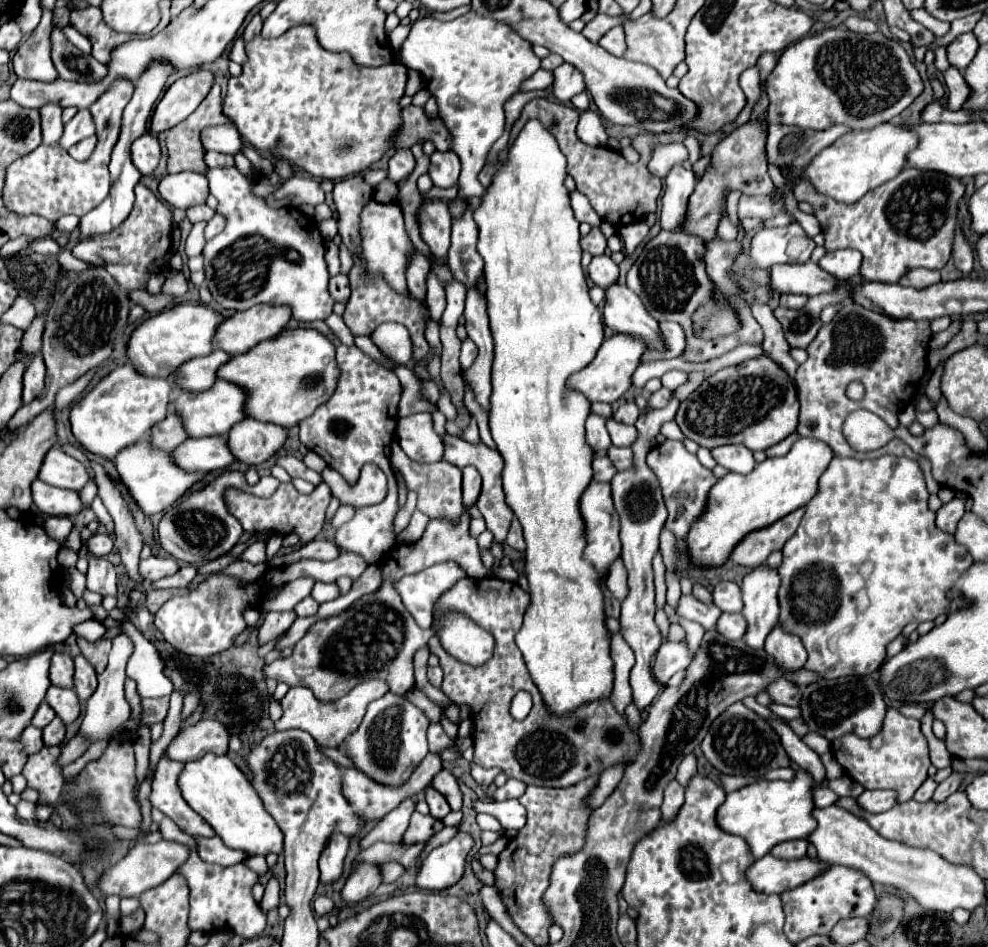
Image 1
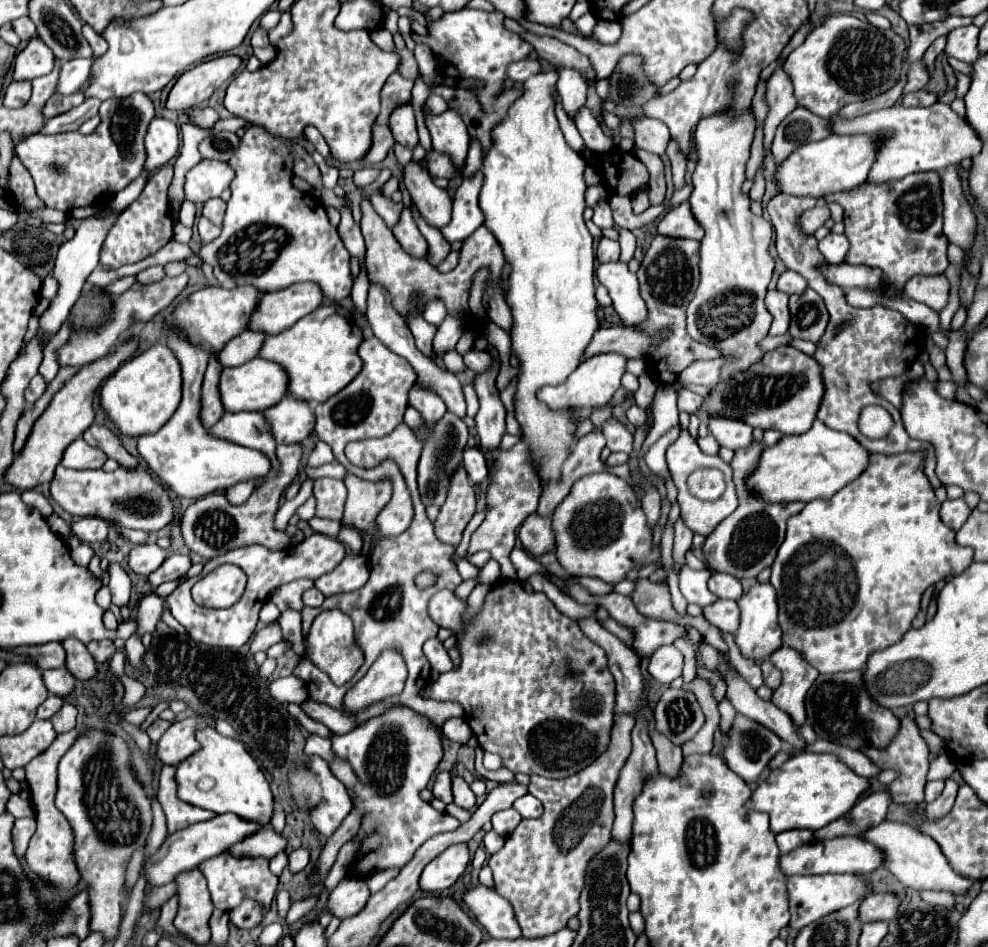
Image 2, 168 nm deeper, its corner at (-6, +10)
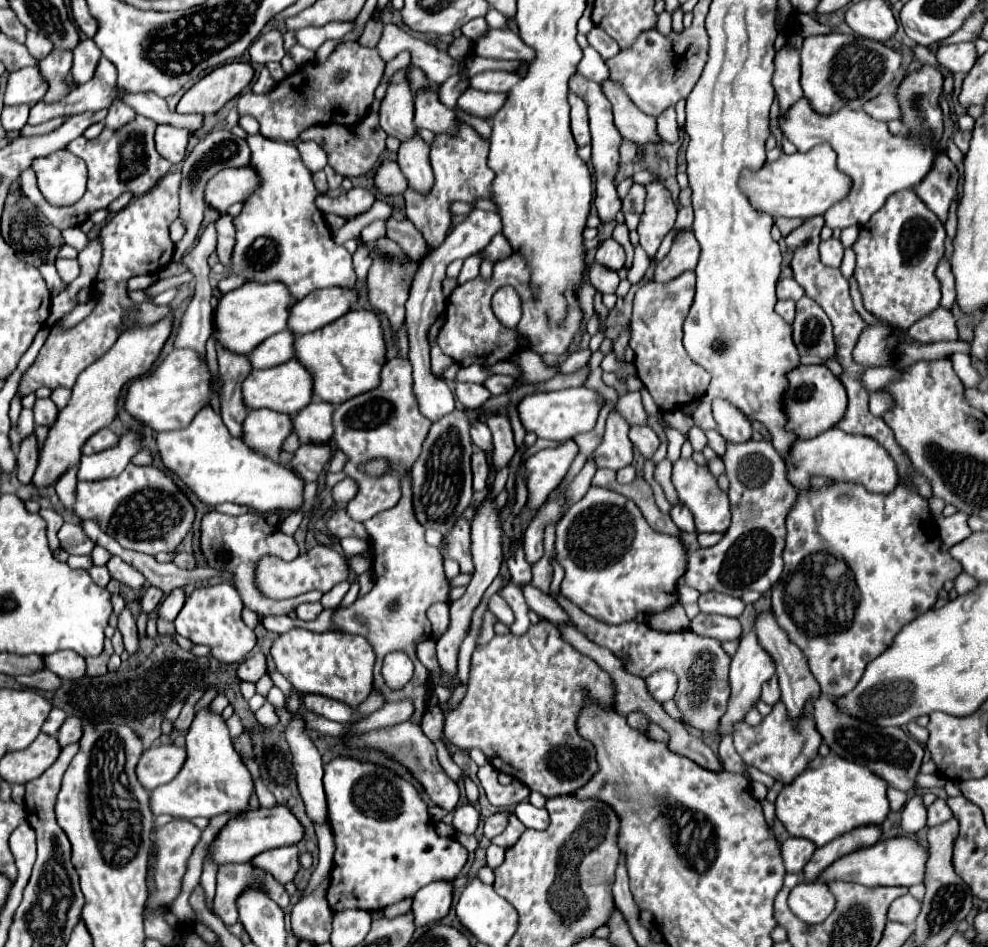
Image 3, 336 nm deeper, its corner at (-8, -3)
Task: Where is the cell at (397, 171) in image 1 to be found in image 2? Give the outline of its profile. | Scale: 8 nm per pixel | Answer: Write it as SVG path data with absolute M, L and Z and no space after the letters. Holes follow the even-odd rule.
M405 103L405 105L399 105L393 109L393 113L389 115L389 129L391 129L395 141L401 145L415 147L419 143L415 111L413 111L411 103Z

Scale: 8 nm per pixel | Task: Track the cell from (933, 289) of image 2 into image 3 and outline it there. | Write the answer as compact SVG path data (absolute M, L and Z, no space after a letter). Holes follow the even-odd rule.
M943 306L929 312L925 318L919 318L907 330L907 334L921 344L939 342L939 340L957 340L959 338L957 320L955 320L953 312L949 308L943 308Z

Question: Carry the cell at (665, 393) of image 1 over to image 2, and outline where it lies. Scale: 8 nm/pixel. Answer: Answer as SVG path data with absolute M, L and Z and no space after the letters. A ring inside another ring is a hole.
M681 389L679 391L679 411L685 411L689 415L699 413L701 401L703 401L703 397L693 393L693 391L689 391L689 389Z

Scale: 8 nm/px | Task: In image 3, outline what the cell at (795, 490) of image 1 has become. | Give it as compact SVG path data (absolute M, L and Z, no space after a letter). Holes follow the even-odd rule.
M831 428L811 440L797 440L787 452L785 466L789 484L793 484L799 492L807 492L815 476L829 478L833 482L855 482L865 486L867 492L883 494L891 492L899 484L895 462L893 458L889 458L883 446L867 436L853 436L839 428Z

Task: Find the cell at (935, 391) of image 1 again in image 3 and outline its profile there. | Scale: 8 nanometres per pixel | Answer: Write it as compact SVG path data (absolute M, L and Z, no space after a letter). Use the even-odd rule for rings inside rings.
M957 200L953 202L953 206L951 206L951 210L949 210L949 220L947 220L947 224L945 224L945 230L947 230L949 240L953 240L955 234L957 234Z

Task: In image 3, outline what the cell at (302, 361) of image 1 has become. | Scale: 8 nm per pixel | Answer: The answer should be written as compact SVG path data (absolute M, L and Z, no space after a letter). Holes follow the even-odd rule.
M349 310L339 320L305 336L297 336L293 352L295 360L299 360L313 376L313 396L333 406L373 390L379 384L379 372L385 362L381 324L371 310Z

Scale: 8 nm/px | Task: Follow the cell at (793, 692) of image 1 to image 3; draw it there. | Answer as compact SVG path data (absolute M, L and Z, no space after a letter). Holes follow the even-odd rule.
M773 676L769 682L763 684L763 692L761 692L761 700L765 704L775 704L779 700L779 684L777 684L777 678Z

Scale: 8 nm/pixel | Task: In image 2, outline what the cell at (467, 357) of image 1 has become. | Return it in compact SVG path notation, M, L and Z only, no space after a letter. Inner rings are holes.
M471 349L469 353L463 355L465 365L475 371L475 373L485 373L485 369L489 369L493 357L487 351L479 351L479 349Z

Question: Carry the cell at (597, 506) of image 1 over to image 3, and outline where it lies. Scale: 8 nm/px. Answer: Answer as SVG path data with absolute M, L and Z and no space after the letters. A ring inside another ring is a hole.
M591 486L587 494L579 502L575 502L557 522L555 552L557 562L565 570L561 594L605 624L623 624L635 618L637 612L649 614L677 602L675 582L685 574L687 558L687 550L683 548L679 538L655 532L633 500L601 486Z

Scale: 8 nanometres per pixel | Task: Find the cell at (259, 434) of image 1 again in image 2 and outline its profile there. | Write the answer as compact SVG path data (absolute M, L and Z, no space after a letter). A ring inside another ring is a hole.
M285 397L265 411L277 443L299 443L313 433L315 411L307 401Z

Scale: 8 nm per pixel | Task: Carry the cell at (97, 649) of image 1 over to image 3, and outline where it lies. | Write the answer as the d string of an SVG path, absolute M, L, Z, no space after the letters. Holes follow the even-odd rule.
M105 640L105 650L97 658L87 658L87 674L89 676L103 676L107 672L107 662L113 654L111 640Z

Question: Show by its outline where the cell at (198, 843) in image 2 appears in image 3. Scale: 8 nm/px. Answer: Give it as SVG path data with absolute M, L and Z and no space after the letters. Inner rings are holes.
M277 804L271 810L257 808L257 810L251 810L247 814L229 818L229 822L223 826L223 830L209 844L205 858L211 858L217 866L241 864L241 862L249 862L251 858L255 858L257 854L261 854L269 848L281 848L281 846L297 844L301 838L303 838L303 826L285 806Z

